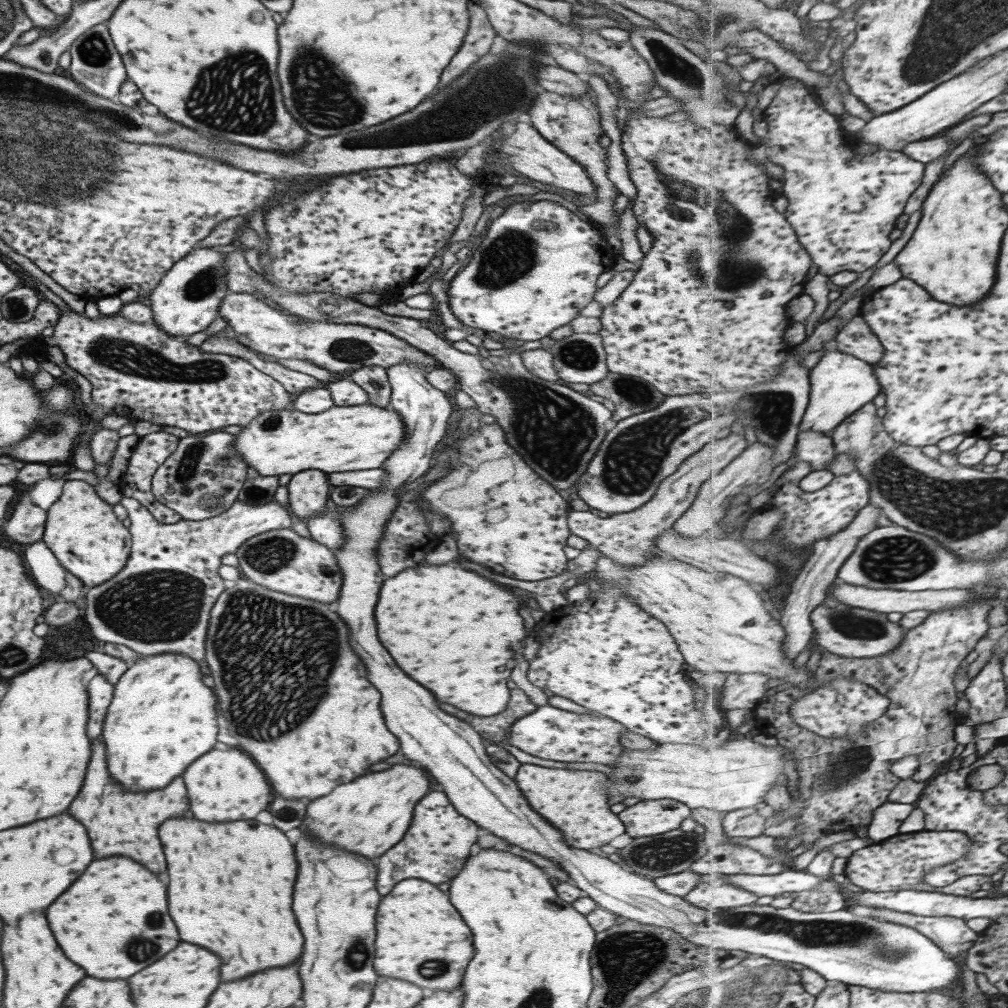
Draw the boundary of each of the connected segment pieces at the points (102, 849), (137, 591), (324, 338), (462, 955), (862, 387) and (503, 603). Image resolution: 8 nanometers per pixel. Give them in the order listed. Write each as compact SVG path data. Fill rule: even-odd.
M97 674L86 685L88 694L88 718L87 738L90 740L90 757L87 763L85 780L81 784L79 794L73 798L69 806L69 814L75 816L87 830L87 836L91 840L93 858L105 858L105 856L129 856L131 860L143 864L151 872L163 872L165 860L163 850L157 840L157 826L171 818L171 816L183 816L189 808L187 792L183 786L181 776L171 780L167 788L150 791L126 791L119 783L116 783L107 770L105 745L100 739L102 724L107 707L113 696L113 685L106 681L106 676Z
M123 496L118 502L127 512L130 534L128 559L123 568L109 580L87 589L84 593L84 620L93 640L122 644L141 656L179 653L191 660L203 658L205 628L209 611L227 584L219 575L220 556L234 553L247 538L261 532L289 528L291 520L286 508L275 499L267 504L251 505L235 499L223 512L205 520L183 520L174 524L161 524L136 500Z
M225 295L220 302L218 315L226 320L226 326L231 326L234 339L249 350L273 359L306 360L308 364L320 366L329 372L345 372L371 365L387 368L399 363L423 365L428 369L440 366L431 355L384 330L358 324L305 320L287 311L271 308L257 299L256 295Z
M401 880L381 898L375 930L375 972L379 976L407 980L426 992L450 991L459 985L474 953L472 933L449 904L447 896L423 880ZM427 962L439 962L441 970Z
M829 349L810 372L810 404L801 422L800 432L817 432L824 435L828 432L834 433L839 424L843 424L847 418L872 403L882 393L882 384L874 366L839 349Z
M453 562L441 566L423 564L405 568L381 584L375 606L375 624L379 642L395 664L415 682L423 684L435 700L469 714L486 717L501 712L509 700L507 678L515 666L513 656L519 652L521 640L525 638L523 618L517 614L519 610L519 596L481 574L463 570Z

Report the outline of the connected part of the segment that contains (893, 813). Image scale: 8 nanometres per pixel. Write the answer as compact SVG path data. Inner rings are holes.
M887 802L881 806L881 810L874 814L871 826L867 828L867 836L871 836L872 840L884 841L885 838L891 838L899 834L899 826L903 824L903 820L909 818L909 814L913 812L913 804L899 804L899 802Z

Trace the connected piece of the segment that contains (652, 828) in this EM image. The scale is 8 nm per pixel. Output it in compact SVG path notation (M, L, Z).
M671 799L639 801L618 817L631 838L663 834L698 821L688 806Z

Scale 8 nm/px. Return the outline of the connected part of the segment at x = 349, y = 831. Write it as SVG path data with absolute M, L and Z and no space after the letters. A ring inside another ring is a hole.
M393 764L383 772L369 772L349 784L339 784L327 796L307 804L303 826L323 844L357 852L369 860L397 844L411 822L411 810L429 790L427 776L419 766Z

